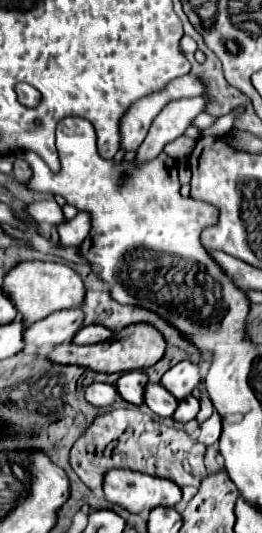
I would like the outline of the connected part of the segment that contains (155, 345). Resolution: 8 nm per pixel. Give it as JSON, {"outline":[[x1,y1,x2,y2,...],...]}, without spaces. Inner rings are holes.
{"outline":[[130,325,128,329,122,329,116,333,116,341,106,341,106,343,96,343,88,347,78,347,78,345,60,345,56,347,48,357,50,361,64,363,64,365,80,365,88,367,92,371,100,373,128,373,136,369,146,369,154,363,158,363,164,355,166,341,160,335,158,329,152,329,152,325]]}

